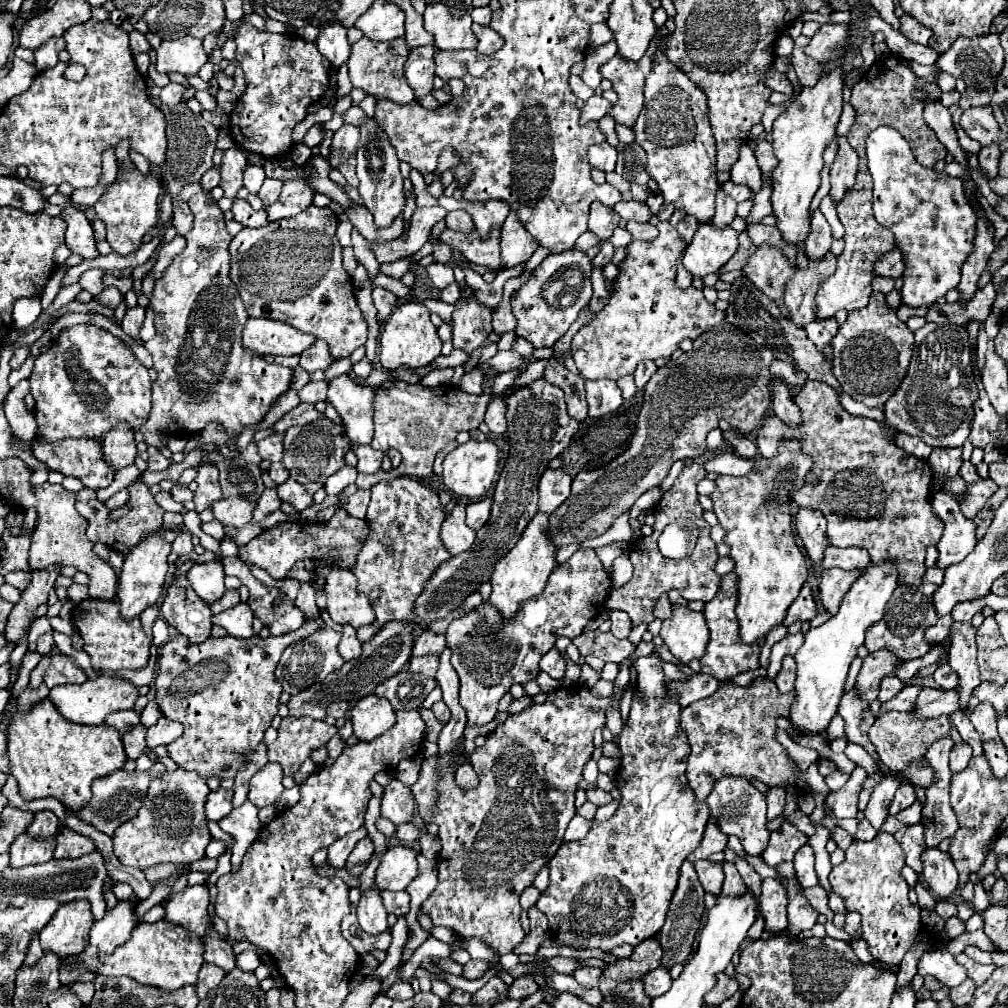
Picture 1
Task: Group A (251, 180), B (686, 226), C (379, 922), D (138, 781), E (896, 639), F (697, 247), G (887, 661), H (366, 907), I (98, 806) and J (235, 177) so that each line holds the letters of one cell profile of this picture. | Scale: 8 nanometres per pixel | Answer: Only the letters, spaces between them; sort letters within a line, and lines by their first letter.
A
B
C H
D I
E
F
G
J

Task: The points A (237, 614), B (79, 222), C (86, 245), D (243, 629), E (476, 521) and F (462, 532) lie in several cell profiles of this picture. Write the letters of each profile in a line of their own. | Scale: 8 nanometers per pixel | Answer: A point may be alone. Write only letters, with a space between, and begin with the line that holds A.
A D
B C
E
F

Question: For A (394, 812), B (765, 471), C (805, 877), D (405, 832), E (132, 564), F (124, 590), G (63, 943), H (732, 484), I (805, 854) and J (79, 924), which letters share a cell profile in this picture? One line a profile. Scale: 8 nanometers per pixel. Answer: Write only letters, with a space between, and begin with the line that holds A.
A
B H
C I
D
E F
G J

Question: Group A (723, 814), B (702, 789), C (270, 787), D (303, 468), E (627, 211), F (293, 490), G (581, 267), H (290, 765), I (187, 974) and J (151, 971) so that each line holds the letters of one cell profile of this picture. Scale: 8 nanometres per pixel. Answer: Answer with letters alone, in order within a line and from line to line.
A
B
C
D
E
F
G
H
I J

